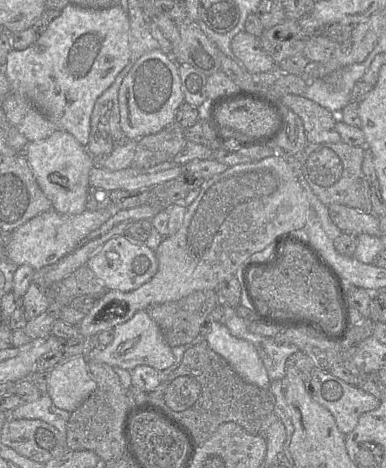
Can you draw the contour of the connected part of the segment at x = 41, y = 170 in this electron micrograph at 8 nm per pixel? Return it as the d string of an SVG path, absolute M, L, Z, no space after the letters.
M62 129L50 136L29 142L24 155L33 175L55 211L61 214L77 215L86 210L90 193L89 172L96 165L96 159L77 139Z

